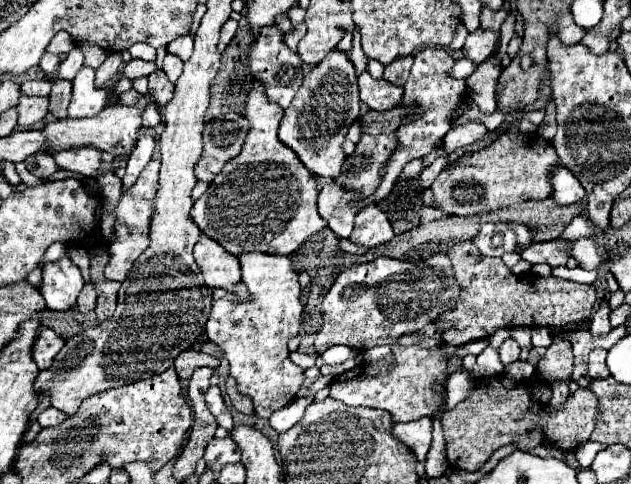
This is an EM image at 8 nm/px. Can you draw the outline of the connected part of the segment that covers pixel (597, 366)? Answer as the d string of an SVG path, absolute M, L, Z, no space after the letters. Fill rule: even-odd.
M594 349L590 353L590 359L588 359L588 375L590 377L594 377L594 379L610 377L610 371L606 365L606 355L608 355L606 349Z

